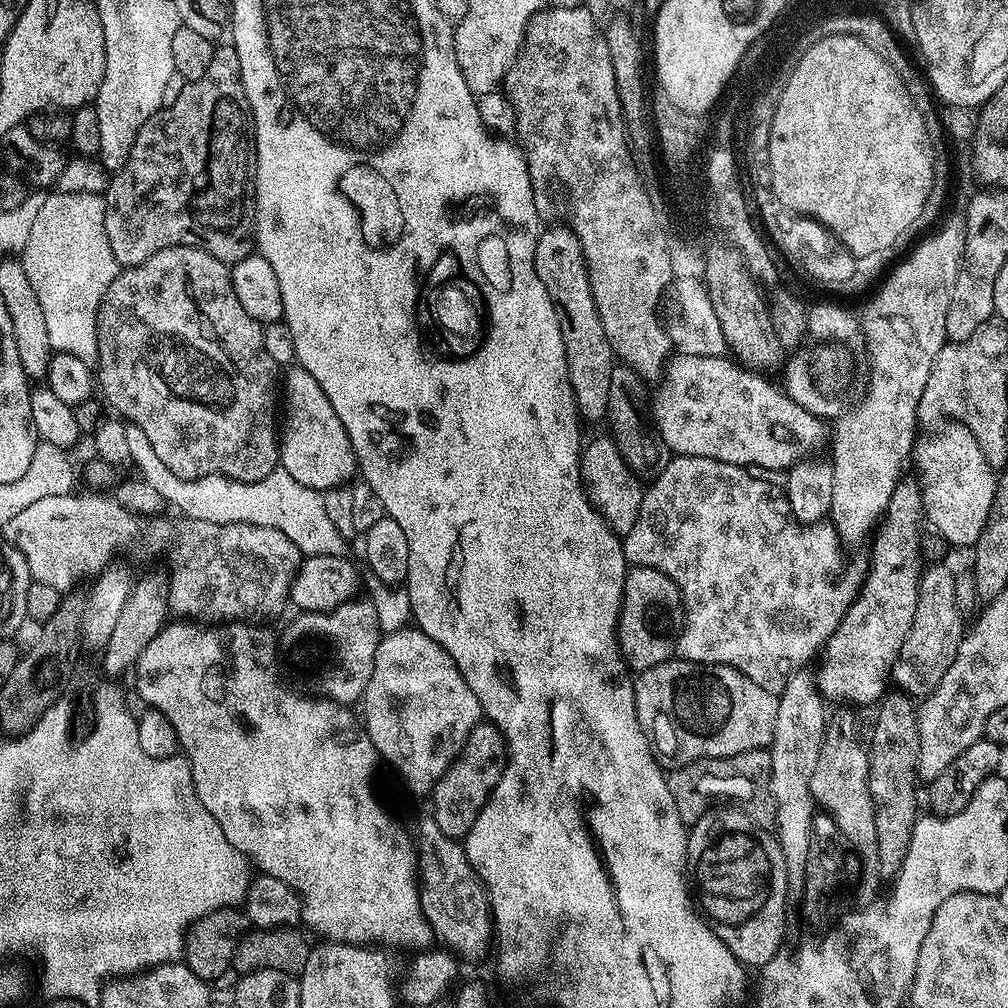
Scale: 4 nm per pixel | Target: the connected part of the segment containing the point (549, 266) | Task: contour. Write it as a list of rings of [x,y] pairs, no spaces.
[[[559,222],[545,227],[536,240],[534,266],[538,278],[546,286],[546,294],[550,294],[556,307],[558,326],[562,326],[570,384],[581,417],[585,421],[603,421],[608,415],[614,353],[606,338],[606,330],[602,330],[602,318],[598,318],[588,267],[576,235]]]

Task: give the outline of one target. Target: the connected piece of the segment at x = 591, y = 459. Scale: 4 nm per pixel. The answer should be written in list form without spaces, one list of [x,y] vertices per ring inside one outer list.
[[[611,435],[596,436],[585,443],[580,456],[580,474],[592,504],[602,514],[605,522],[623,538],[634,530],[634,522],[638,522],[638,510],[642,510],[642,498],[645,485],[640,485],[641,477],[631,468],[624,458],[616,441]]]

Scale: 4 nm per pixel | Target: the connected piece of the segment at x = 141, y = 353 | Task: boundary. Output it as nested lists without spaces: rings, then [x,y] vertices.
[[[170,246],[166,250],[158,250],[158,254],[150,254],[150,258],[146,258],[146,262],[142,262],[138,266],[121,270],[106,290],[105,296],[101,300],[100,309],[97,312],[98,352],[97,360],[94,365],[94,380],[98,385],[99,395],[103,397],[106,404],[106,399],[108,399],[109,406],[116,411],[113,413],[119,414],[127,423],[138,426],[138,430],[143,430],[146,434],[146,438],[150,438],[150,446],[154,446],[154,454],[158,454],[162,466],[166,466],[166,470],[178,474],[178,478],[182,478],[183,480],[197,480],[203,476],[225,476],[226,478],[237,480],[238,482],[258,482],[262,478],[266,478],[266,474],[277,471],[280,463],[280,441],[278,439],[278,385],[281,383],[282,376],[278,371],[278,365],[274,362],[274,358],[270,358],[270,354],[266,354],[266,350],[262,346],[263,333],[264,329],[260,323],[254,318],[250,318],[250,314],[246,314],[246,310],[242,310],[242,302],[238,302],[238,298],[234,294],[232,273],[229,265],[223,264],[218,258],[214,258],[210,254],[206,254],[197,248],[191,248],[190,246]]]

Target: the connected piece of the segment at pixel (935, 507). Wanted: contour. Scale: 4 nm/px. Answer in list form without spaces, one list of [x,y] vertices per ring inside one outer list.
[[[944,422],[929,432],[932,433],[929,436],[921,435],[914,445],[917,472],[915,475],[920,482],[927,523],[933,524],[952,544],[975,545],[980,539],[982,530],[988,524],[988,515],[996,493],[997,469],[992,468],[990,462],[986,462],[986,454],[982,454],[982,446],[978,446],[978,438],[974,438],[974,434],[965,424]]]

